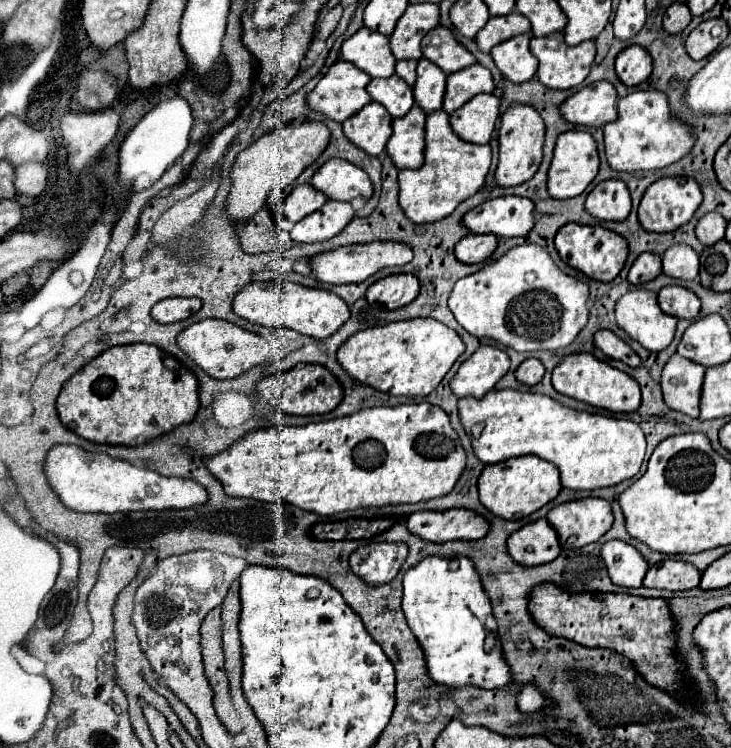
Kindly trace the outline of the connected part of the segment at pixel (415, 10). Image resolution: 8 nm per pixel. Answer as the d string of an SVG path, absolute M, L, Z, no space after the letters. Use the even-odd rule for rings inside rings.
M409 5L391 35L391 51L397 59L421 59L421 39L439 25L439 5Z

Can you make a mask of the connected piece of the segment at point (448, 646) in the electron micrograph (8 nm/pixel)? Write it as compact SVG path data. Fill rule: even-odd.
M429 555L415 563L405 575L403 575L403 613L407 619L407 625L411 627L413 635L421 643L425 651L427 671L429 677L437 683L443 683L447 687L463 687L463 685L477 685L481 689L503 689L513 685L513 675L503 659L503 649L495 647L493 651L485 651L485 639L491 633L497 633L497 621L491 609L491 601L487 593L483 593L481 577L475 569L475 563L469 557L439 557Z

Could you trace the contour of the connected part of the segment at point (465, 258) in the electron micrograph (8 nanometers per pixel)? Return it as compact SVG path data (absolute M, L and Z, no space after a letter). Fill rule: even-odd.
M473 233L465 235L457 245L455 245L455 257L461 263L481 263L497 247L497 237L491 233Z

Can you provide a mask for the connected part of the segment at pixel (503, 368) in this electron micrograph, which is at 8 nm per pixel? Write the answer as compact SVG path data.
M483 345L461 363L457 375L451 379L451 389L459 399L469 395L481 399L507 371L509 355L499 347Z

